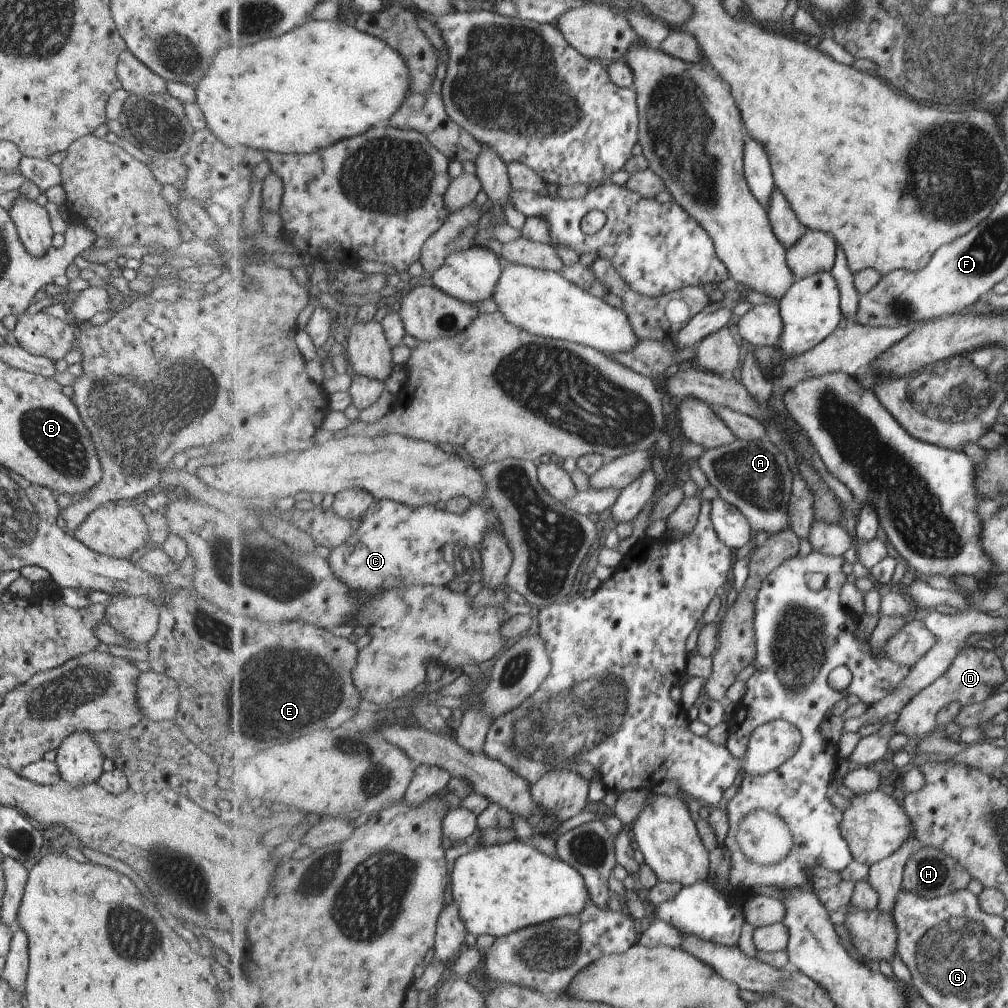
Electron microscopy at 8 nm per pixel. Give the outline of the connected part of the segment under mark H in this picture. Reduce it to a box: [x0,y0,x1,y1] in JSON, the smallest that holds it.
[901,847,970,899]

